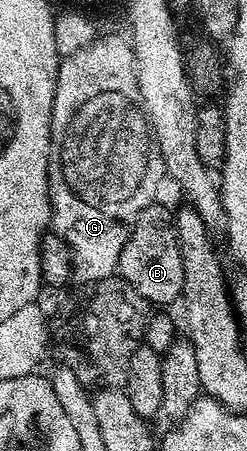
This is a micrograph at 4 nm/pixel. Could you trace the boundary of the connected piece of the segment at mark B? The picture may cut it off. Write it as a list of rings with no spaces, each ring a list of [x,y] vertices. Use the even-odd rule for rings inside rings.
[[[155,203],[144,207],[134,218],[132,235],[128,235],[128,243],[124,243],[124,251],[120,251],[120,263],[117,276],[136,291],[144,300],[154,307],[170,307],[179,300],[184,287],[184,263],[180,255],[180,243],[174,226],[173,208]]]

